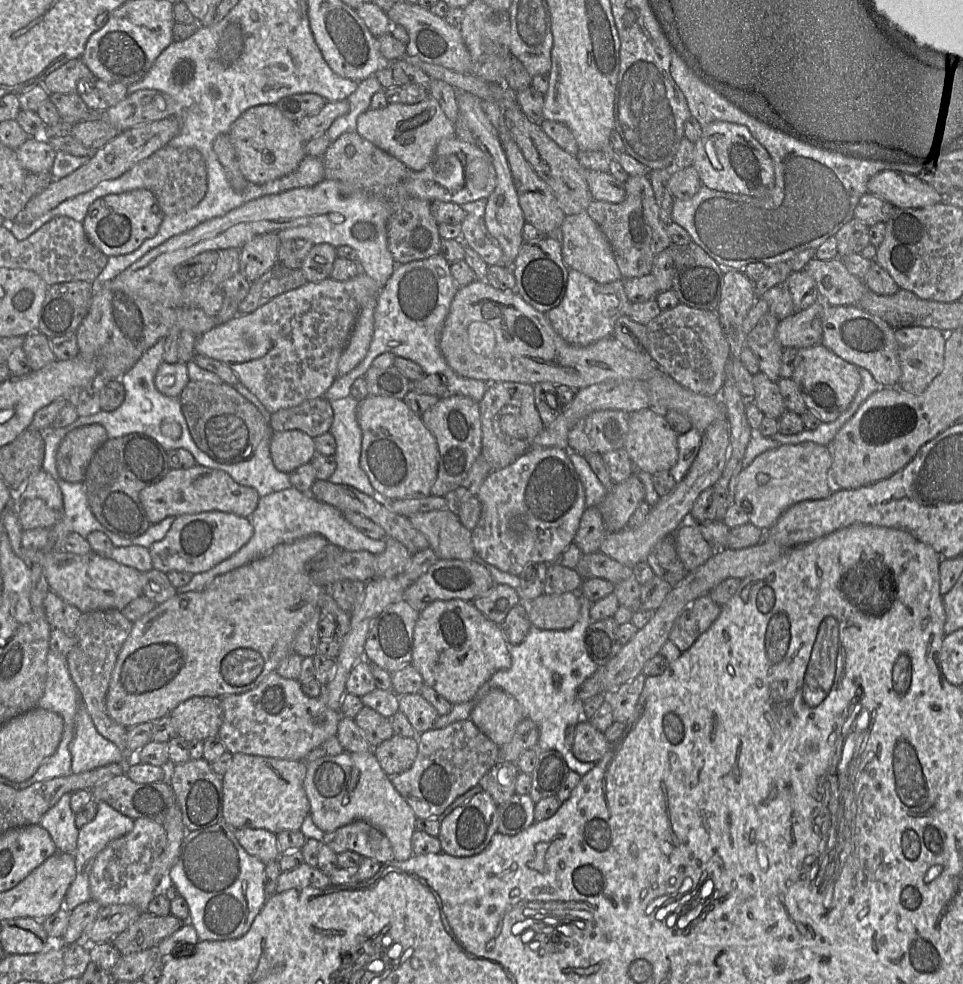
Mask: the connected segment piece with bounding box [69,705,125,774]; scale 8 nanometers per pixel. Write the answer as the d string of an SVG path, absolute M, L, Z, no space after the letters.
M84 705L76 713L74 737L69 750L72 774L84 773L112 763L125 763L124 753L97 731Z

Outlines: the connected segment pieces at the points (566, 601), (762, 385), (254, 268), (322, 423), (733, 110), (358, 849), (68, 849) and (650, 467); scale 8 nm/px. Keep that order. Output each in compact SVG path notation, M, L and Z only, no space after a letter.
M576 593L542 594L528 603L530 623L541 630L567 630L578 620L580 601Z
M760 371L753 375L753 385L756 406L763 412L764 416L779 419L787 409L777 382L770 380L767 375Z
M267 233L253 237L241 249L240 273L249 282L254 282L278 263L280 239Z
M317 397L304 401L296 407L281 409L271 413L269 425L274 433L299 430L314 439L330 431L333 416L331 403L325 397Z
M672 48L670 74L683 93L690 115L701 127L715 121L746 126L750 115L705 83Z
M363 820L353 821L333 832L325 833L322 844L336 854L353 851L381 864L394 860L394 852L386 835Z
M65 793L42 817L39 825L51 835L59 852L75 854L79 829L70 806L71 793Z
M645 408L629 416L624 447L637 470L651 475L670 470L678 460L678 435L670 427L662 412Z

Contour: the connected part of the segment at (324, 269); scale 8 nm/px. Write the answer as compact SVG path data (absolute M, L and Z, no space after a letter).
M328 243L314 245L305 257L301 270L308 282L320 282L330 277L336 255L336 248Z

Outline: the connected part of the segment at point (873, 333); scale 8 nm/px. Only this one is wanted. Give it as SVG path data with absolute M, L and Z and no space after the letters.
M827 305L821 344L845 361L868 370L880 387L897 386L901 367L899 364L895 328L881 318L858 306Z

